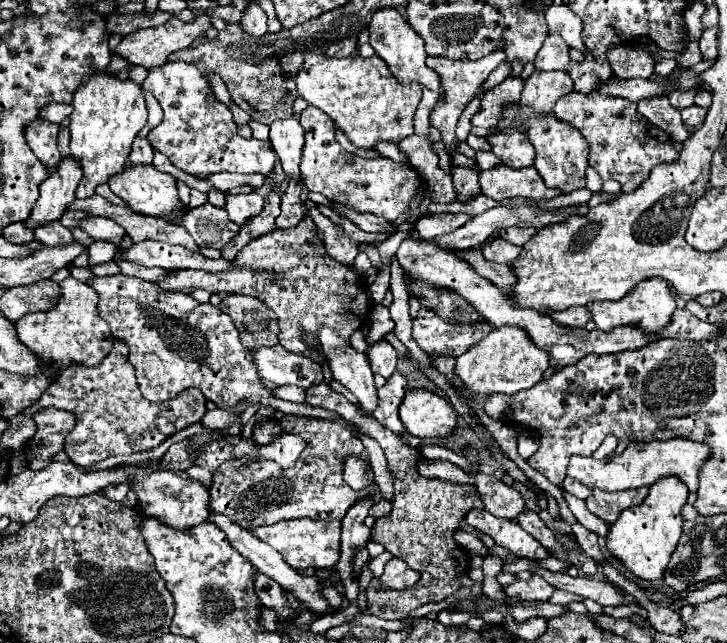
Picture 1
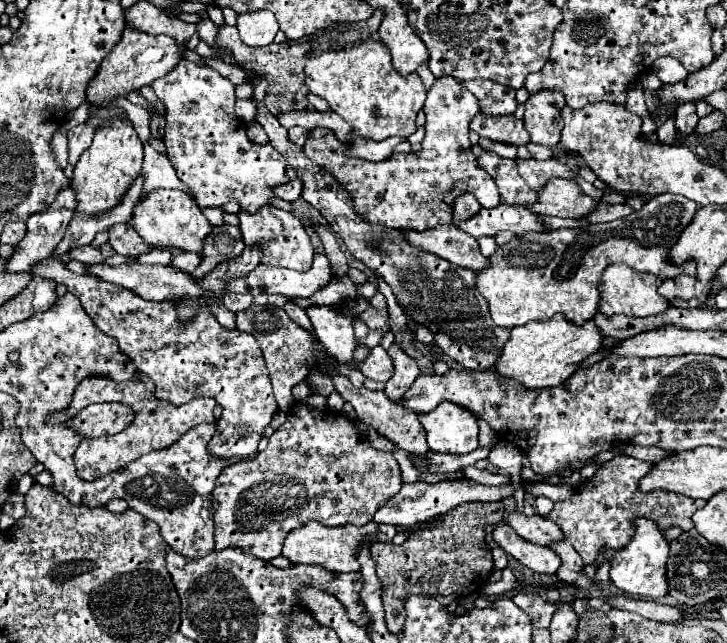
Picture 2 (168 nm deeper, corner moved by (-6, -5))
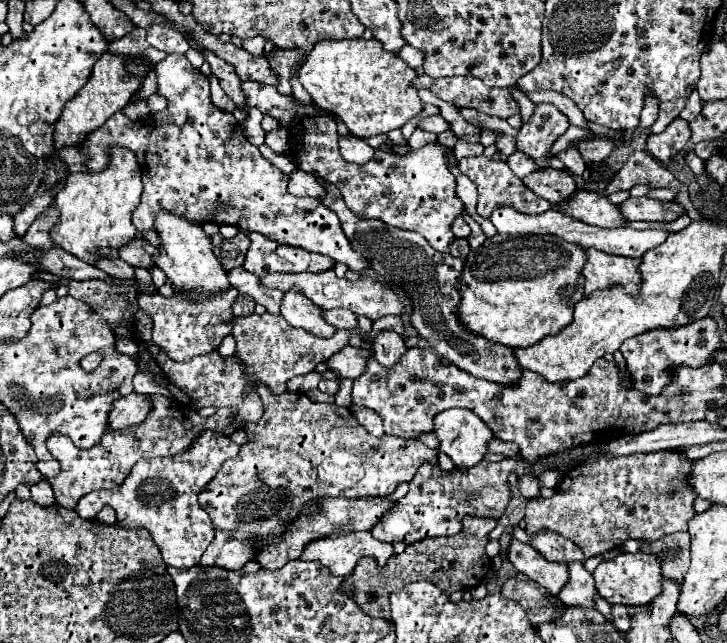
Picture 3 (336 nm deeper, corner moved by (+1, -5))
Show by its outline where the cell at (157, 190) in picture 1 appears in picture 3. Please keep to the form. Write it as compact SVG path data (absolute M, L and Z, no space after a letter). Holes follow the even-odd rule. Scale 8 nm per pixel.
M160 211L154 217L154 231L158 233L160 247L158 247L158 253L152 255L152 259L172 281L176 291L208 295L208 293L224 291L228 287L228 275L224 267L220 265L220 261L214 257L212 241L200 225L186 221L186 217L180 217L168 211Z

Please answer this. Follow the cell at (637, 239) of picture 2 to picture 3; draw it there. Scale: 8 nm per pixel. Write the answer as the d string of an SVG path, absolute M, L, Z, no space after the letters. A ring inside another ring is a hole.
M494 235L486 239L480 249L472 249L464 259L462 275L462 301L456 309L466 329L502 343L506 347L528 347L546 335L554 335L572 321L574 305L582 299L582 267L586 263L586 251L580 245L572 245L560 237L512 237Z

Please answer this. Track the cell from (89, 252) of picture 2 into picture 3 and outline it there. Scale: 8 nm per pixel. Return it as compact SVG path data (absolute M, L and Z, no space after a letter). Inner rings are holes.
M100 259L96 261L96 267L112 277L134 277L132 267L120 259Z

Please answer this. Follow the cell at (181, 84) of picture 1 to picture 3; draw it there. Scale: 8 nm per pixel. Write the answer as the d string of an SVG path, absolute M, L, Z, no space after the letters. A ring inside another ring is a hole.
M172 53L156 65L156 73L160 79L160 95L166 97L168 101L168 107L164 111L156 113L154 117L150 115L150 119L146 121L148 125L142 125L142 129L122 129L122 125L116 125L116 115L114 115L106 121L106 125L92 131L76 147L80 153L88 157L88 161L84 163L88 171L98 171L98 169L102 171L108 165L108 151L110 151L108 147L112 145L128 147L138 155L138 161L142 167L142 183L144 183L140 205L136 213L132 213L132 225L136 225L138 231L152 229L154 215L160 209L168 209L200 225L206 221L216 221L216 223L234 225L240 231L260 231L266 237L272 237L274 241L328 255L334 261L346 263L356 273L368 267L368 261L362 255L358 255L350 247L350 241L344 237L344 231L340 229L340 221L336 219L336 213L326 209L318 199L302 199L302 197L290 195L286 189L288 175L284 175L276 165L272 165L260 153L252 155L252 149L258 149L258 147L248 143L234 115L220 111L212 103L208 77L200 69L192 67L184 55Z

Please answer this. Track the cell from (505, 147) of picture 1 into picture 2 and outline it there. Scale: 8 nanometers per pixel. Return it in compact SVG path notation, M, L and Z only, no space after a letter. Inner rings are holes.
M517 159L517 169L519 169L519 175L527 181L527 185L533 189L533 191L541 191L549 179L553 177L561 177L561 179L573 179L573 171L559 163L557 159L549 159L549 161L537 161L537 159Z

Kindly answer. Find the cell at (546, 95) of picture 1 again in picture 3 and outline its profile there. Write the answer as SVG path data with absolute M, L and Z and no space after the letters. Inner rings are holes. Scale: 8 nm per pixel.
M538 103L534 105L532 117L522 123L516 135L518 151L530 155L538 161L538 169L550 167L548 151L552 143L570 127L570 121L564 113L558 111L552 103Z

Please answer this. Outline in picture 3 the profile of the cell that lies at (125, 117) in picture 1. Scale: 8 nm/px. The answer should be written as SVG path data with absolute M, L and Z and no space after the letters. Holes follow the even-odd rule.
M112 147L108 157L110 157L110 163L100 173L68 173L66 187L54 197L54 203L60 207L60 221L52 227L50 237L54 245L62 247L64 251L72 253L74 257L86 263L94 263L100 257L116 259L118 247L136 237L136 229L130 221L130 213L140 203L140 193L142 193L140 163L136 161L136 153L132 153L130 149L122 149L122 147Z

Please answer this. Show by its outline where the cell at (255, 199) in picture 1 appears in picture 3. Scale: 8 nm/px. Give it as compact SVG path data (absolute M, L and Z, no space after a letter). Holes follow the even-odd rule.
M248 233L250 237L250 249L246 253L244 269L254 275L266 275L266 273L300 273L300 271L326 271L334 265L330 257L324 257L320 253L310 253L300 247L292 245L280 245L262 233Z

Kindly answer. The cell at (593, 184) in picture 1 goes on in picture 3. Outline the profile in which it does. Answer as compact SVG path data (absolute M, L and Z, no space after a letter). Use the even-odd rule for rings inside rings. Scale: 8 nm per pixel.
M578 149L560 151L558 157L560 157L560 161L566 165L566 169L568 169L572 175L580 177L580 175L586 171L586 163L584 163L584 159L580 157L580 151L578 151Z

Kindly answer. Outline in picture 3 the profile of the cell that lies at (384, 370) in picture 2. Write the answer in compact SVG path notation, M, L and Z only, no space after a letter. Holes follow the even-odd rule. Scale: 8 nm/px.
M348 345L342 351L338 351L334 357L328 359L328 367L344 379L356 379L368 367L370 357L372 357L372 351Z

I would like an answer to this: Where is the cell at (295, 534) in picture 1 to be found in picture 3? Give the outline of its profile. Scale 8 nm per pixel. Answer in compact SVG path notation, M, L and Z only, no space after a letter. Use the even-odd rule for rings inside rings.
M370 531L360 533L344 533L340 537L322 537L312 541L312 545L304 547L304 553L300 555L302 561L320 561L330 569L332 575L348 577L360 557L374 557L378 565L382 567L390 555L394 555L394 549L390 543L376 541Z

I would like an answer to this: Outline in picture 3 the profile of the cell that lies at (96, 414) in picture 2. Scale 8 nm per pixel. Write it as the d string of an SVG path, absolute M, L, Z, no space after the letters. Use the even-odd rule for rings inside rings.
M130 393L126 397L116 399L116 405L112 405L112 415L108 415L108 425L114 431L130 427L130 425L138 425L146 419L148 411L150 411L148 397Z

